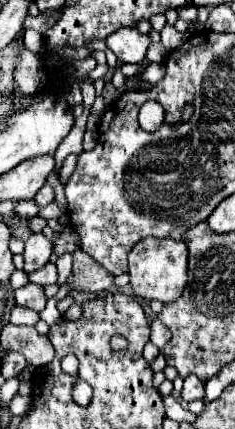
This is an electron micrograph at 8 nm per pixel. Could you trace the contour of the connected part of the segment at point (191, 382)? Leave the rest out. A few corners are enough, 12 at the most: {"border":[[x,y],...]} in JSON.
{"border":[[195,374],[185,378],[185,402],[203,400],[205,384]]}

